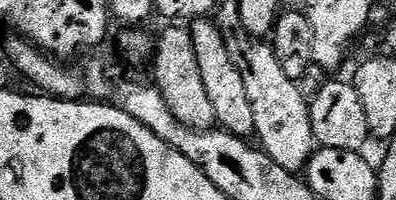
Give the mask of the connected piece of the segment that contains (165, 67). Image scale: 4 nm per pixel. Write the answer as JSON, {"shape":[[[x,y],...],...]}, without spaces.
{"shape":[[[166,26],[156,36],[156,47],[152,52],[154,60],[153,83],[160,90],[168,110],[172,110],[176,122],[188,128],[198,128],[201,132],[211,131],[218,124],[216,110],[212,110],[212,101],[204,91],[204,81],[200,78],[200,62],[196,62],[196,46],[192,46],[192,34],[186,26]]]}

